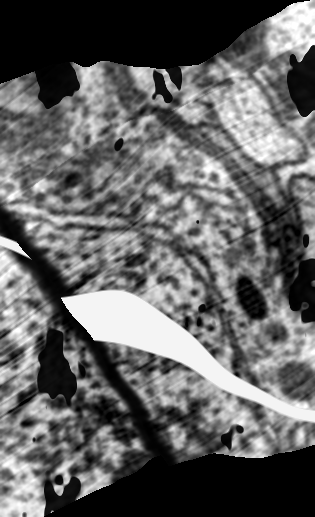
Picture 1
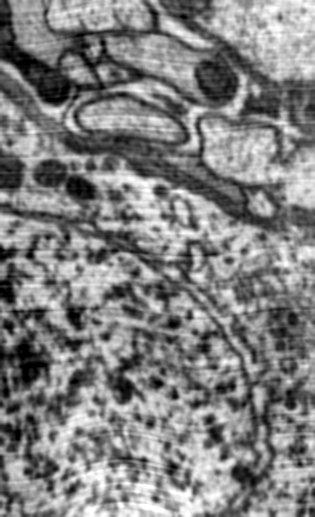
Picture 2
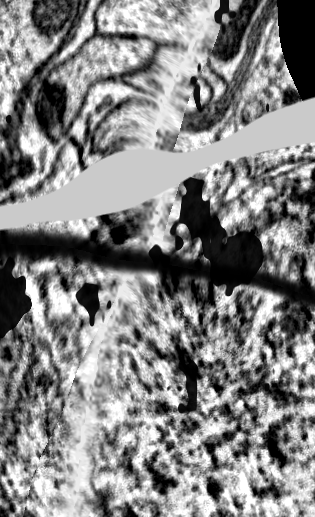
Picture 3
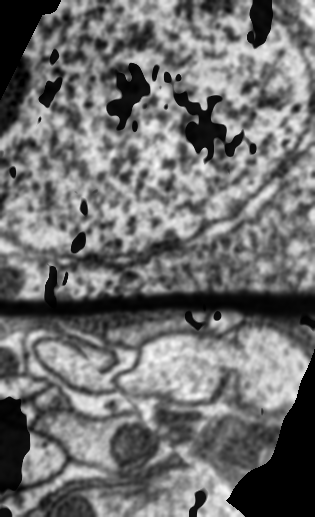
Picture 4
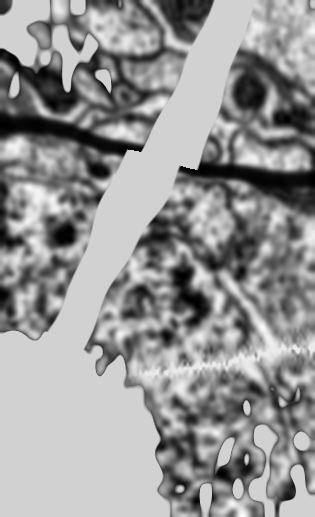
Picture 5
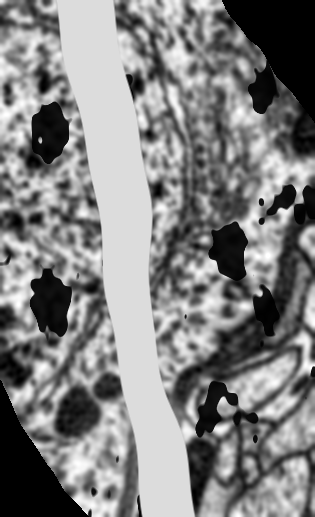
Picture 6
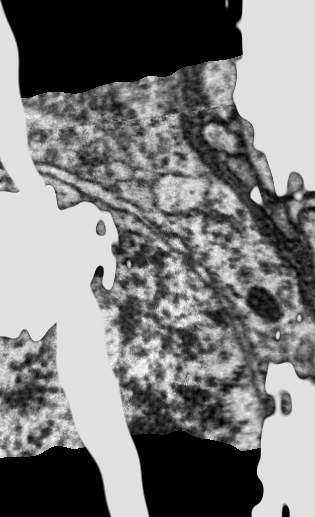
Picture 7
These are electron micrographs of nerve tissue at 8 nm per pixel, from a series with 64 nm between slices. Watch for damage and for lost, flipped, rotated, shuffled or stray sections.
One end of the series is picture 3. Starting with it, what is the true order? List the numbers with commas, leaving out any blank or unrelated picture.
3, 5, 7, 1, 2, 6, 4

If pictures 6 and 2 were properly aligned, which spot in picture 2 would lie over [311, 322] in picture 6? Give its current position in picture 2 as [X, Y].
[209, 154]

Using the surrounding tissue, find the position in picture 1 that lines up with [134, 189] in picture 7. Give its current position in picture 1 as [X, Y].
[119, 195]

